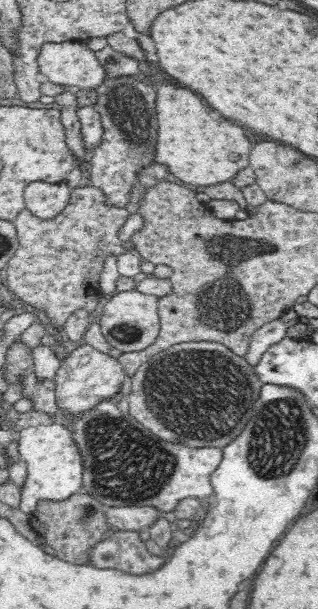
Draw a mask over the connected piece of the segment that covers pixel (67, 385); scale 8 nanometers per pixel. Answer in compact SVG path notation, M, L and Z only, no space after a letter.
M84 344L75 348L67 356L61 357L60 368L52 379L55 385L57 410L72 416L83 415L92 411L104 401L109 401L122 390L128 376L123 365L112 354L100 353L91 345Z

